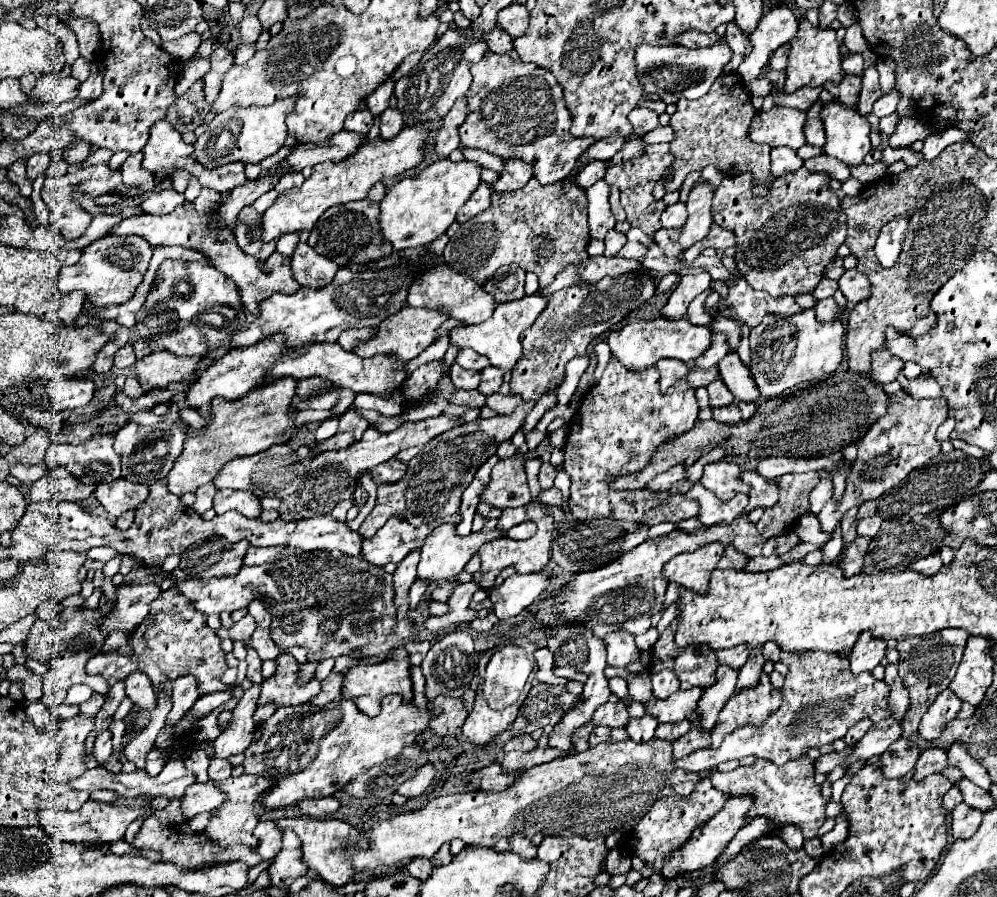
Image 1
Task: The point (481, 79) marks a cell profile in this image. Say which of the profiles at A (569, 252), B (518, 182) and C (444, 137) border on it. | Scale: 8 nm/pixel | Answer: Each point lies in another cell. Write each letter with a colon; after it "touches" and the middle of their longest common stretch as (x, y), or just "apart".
A: touches (556, 180)
B: touches (521, 160)
C: touches (464, 120)

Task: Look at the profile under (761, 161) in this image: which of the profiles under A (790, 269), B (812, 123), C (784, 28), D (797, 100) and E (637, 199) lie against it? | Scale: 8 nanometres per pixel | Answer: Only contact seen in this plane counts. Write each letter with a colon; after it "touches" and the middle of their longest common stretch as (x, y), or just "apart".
A: touches (753, 183)
B: apart
C: touches (740, 80)
D: apart
E: touches (674, 159)

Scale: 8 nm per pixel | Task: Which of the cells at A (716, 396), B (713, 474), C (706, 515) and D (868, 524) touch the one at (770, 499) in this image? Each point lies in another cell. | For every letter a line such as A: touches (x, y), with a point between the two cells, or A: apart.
A: apart
B: touches (744, 482)
C: touches (747, 503)
D: apart

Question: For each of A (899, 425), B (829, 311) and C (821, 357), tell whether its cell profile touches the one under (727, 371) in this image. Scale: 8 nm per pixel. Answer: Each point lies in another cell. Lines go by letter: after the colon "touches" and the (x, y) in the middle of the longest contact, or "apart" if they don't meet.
A: apart
B: apart
C: touches (754, 381)

